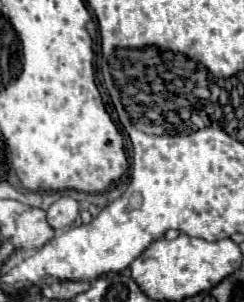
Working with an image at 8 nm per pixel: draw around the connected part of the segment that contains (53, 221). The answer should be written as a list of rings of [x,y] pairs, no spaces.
[[[60,197],[56,203],[50,205],[50,209],[46,213],[48,213],[50,227],[56,231],[62,231],[76,221],[76,217],[80,213],[80,205],[72,197]]]

